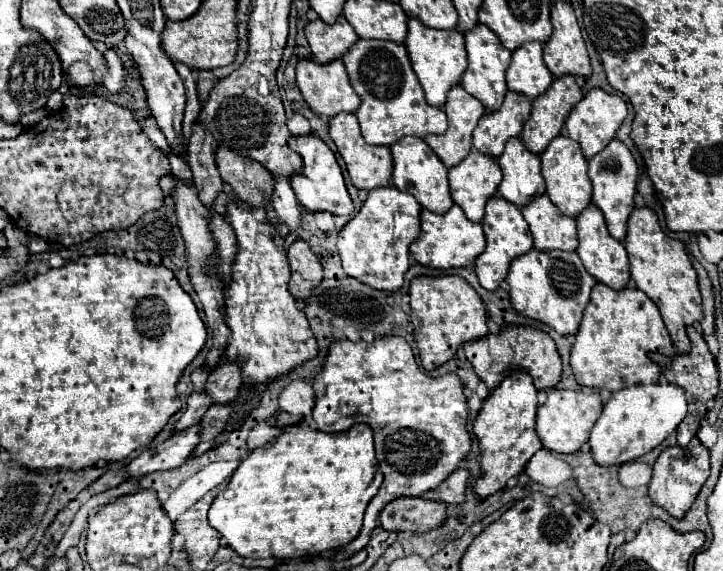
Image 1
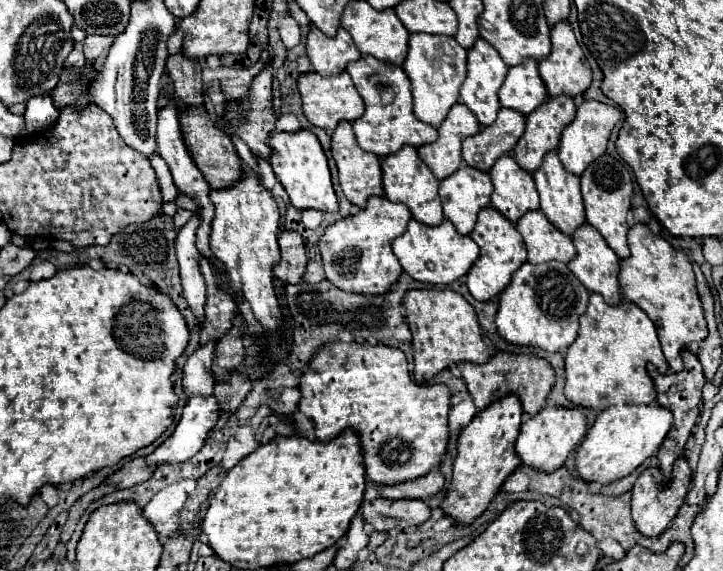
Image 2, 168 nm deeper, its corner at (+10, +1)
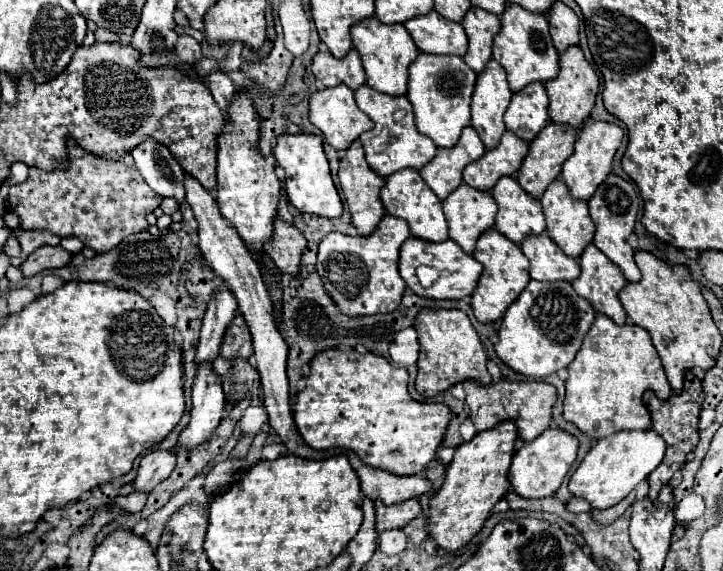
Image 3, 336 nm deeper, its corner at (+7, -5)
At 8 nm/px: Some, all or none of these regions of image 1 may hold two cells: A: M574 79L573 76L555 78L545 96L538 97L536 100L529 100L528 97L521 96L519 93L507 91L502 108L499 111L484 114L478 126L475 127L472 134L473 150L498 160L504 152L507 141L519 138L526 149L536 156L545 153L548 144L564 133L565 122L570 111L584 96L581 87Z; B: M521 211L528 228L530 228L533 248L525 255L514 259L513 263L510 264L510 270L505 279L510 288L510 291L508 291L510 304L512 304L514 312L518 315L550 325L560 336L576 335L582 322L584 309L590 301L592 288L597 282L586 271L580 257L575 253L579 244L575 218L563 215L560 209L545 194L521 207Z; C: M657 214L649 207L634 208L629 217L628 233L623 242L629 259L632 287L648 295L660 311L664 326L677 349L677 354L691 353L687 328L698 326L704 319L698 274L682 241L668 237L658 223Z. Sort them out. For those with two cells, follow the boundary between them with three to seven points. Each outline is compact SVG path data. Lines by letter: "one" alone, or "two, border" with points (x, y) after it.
A: two, border (532, 100), (528, 120), (521, 128), (519, 137)
B: two, border (532, 248), (540, 251), (558, 249), (574, 252)
C: one

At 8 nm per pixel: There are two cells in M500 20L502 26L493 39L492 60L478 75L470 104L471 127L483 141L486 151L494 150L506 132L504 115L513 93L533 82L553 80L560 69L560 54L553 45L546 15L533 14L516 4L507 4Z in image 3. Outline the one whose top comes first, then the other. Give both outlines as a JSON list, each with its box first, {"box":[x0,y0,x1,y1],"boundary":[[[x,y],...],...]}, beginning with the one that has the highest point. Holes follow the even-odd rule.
[{"box":[492,4,559,93],"boundary":[[[516,4],[506,5],[500,15],[501,31],[493,39],[492,59],[495,59],[507,73],[512,93],[523,90],[533,82],[548,82],[559,75],[559,51],[550,36],[550,24],[543,14],[533,14]]]},{"box":[470,59,511,151],"boundary":[[[492,59],[478,75],[470,104],[471,127],[483,141],[486,151],[494,150],[506,132],[504,115],[511,97],[507,73]]]}]

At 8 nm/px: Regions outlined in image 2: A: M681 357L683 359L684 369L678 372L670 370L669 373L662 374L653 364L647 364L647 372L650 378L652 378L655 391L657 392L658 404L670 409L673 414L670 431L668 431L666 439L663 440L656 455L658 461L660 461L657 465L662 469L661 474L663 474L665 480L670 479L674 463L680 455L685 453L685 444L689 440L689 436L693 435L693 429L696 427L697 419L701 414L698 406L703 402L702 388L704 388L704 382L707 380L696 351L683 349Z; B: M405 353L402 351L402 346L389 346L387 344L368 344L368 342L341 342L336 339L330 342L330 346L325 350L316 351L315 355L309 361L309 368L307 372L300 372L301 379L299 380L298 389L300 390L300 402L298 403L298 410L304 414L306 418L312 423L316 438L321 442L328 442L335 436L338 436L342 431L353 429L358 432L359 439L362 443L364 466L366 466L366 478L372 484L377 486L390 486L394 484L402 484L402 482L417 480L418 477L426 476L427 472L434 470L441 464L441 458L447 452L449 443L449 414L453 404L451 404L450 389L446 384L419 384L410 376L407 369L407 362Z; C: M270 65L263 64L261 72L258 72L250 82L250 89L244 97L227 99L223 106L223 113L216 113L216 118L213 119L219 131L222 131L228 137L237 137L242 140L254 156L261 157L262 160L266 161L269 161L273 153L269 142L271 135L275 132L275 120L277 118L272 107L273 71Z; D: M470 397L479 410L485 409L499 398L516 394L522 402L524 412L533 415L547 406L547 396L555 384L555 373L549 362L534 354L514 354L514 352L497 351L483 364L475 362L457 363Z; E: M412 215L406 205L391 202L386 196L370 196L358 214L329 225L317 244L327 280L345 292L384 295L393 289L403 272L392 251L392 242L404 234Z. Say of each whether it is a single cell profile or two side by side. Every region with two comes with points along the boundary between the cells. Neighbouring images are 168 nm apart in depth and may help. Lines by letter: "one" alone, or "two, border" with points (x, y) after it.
A: one
B: one
C: one
D: one
E: one

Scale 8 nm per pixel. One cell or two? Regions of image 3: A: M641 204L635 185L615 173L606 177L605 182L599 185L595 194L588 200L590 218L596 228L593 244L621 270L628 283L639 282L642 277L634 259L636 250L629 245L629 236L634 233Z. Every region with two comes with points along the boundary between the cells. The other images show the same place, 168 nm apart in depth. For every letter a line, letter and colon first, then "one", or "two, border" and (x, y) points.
A: one

